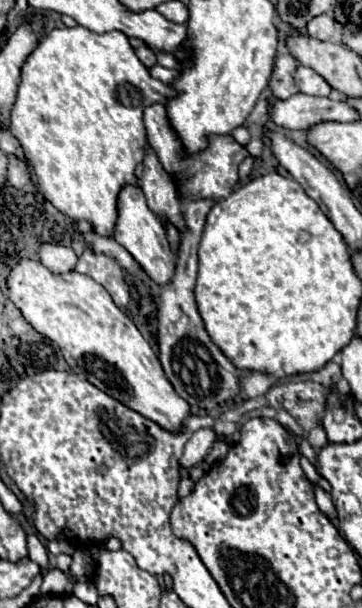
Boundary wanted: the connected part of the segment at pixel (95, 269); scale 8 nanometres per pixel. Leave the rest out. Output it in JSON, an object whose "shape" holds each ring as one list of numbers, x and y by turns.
{"shape":[[87,245,85,251,83,251,83,255,79,257,79,263,77,263,75,271,77,273,85,273,91,279,95,279,97,283,101,283,109,291,109,295,113,297,113,301,117,303,117,307,129,309,133,305,129,287,127,287,127,283,123,279,123,271,121,271,119,263,115,259,111,259,109,255,95,253]]}

